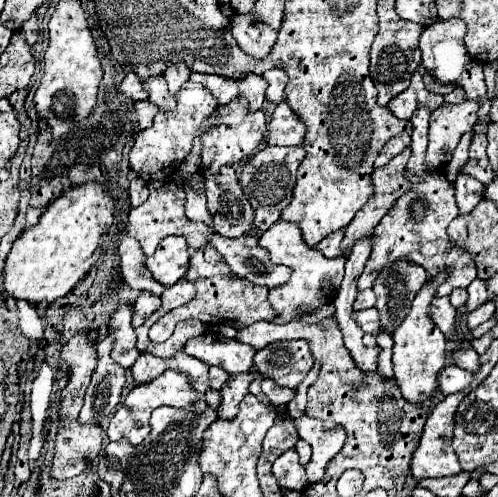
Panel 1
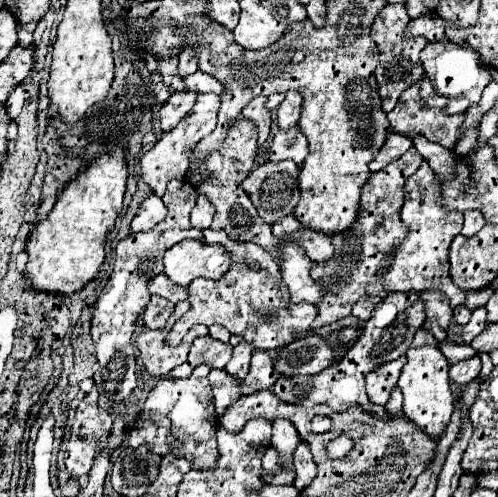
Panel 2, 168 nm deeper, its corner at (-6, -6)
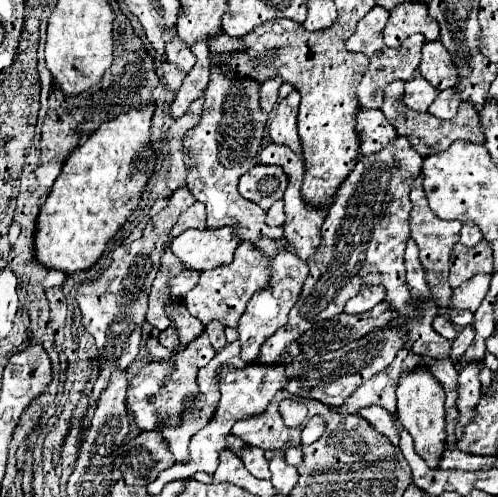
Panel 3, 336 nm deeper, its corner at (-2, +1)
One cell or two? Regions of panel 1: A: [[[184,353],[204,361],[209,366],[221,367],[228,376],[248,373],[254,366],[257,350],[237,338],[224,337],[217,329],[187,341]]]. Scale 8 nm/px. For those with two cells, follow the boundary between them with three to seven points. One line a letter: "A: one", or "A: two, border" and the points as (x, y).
A: one

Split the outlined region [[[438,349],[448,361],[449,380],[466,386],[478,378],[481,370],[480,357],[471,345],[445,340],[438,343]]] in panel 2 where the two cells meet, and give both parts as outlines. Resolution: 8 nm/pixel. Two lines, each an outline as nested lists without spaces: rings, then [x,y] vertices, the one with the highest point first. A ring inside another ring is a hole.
[[[447,340],[440,341],[438,343],[438,349],[442,351],[442,354],[446,357],[449,366],[470,359],[477,354],[471,345],[463,343],[455,344]]]
[[[478,354],[462,362],[449,366],[449,380],[455,381],[458,385],[465,385],[478,378],[481,362]]]

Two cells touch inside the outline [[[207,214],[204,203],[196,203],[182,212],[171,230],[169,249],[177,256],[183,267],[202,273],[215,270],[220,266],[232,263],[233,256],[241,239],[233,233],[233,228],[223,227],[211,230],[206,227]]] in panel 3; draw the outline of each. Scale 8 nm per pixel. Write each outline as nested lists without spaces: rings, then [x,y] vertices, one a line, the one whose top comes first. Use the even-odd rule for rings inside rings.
[[[196,203],[190,207],[190,209],[182,212],[182,215],[178,217],[178,221],[171,230],[171,239],[175,238],[188,229],[205,229],[207,214],[205,212],[204,203]]]
[[[229,227],[188,229],[171,239],[169,249],[185,269],[202,273],[231,264],[240,241]]]

